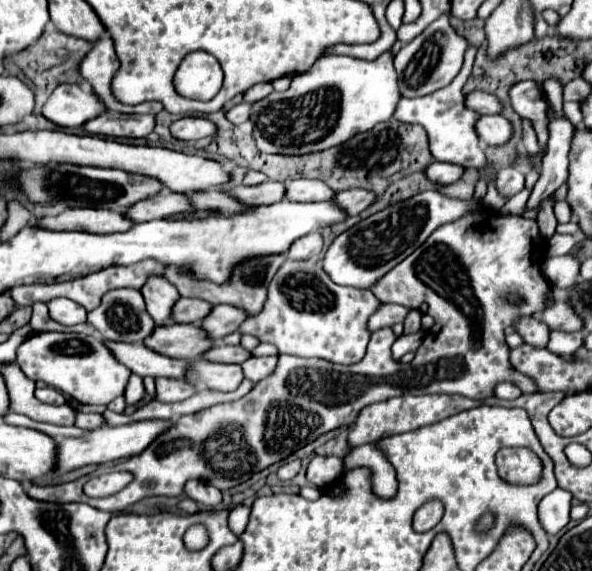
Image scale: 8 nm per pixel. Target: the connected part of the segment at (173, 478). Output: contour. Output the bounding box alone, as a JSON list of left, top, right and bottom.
[27,208,549,513]

